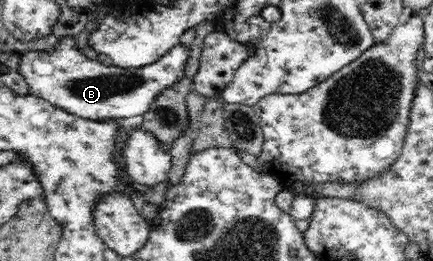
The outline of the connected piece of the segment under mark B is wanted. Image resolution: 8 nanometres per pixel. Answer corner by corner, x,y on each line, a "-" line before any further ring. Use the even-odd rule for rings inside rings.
74,38
65,40
65,44
53,54
27,54
23,59
23,74
29,80
31,94
47,100
56,108
96,121
129,118
149,112
159,96
186,78
185,67
190,52
191,46
177,44
156,62
140,68
103,66
79,52
75,48

